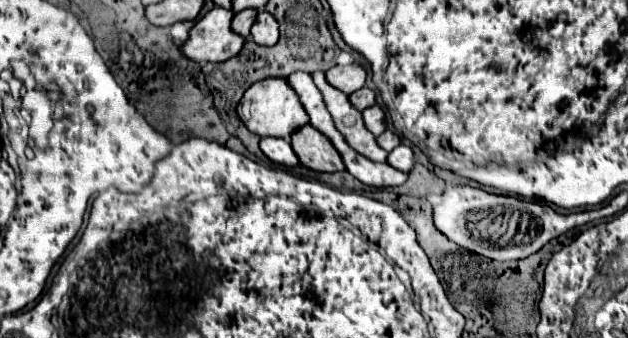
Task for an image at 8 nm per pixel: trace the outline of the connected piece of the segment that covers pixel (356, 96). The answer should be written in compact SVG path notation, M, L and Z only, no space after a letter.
M363 87L363 89L357 89L355 93L351 93L349 95L349 101L351 101L351 105L355 107L355 109L367 109L367 107L371 107L371 105L375 105L375 93L371 91L371 89L367 89L367 87Z

